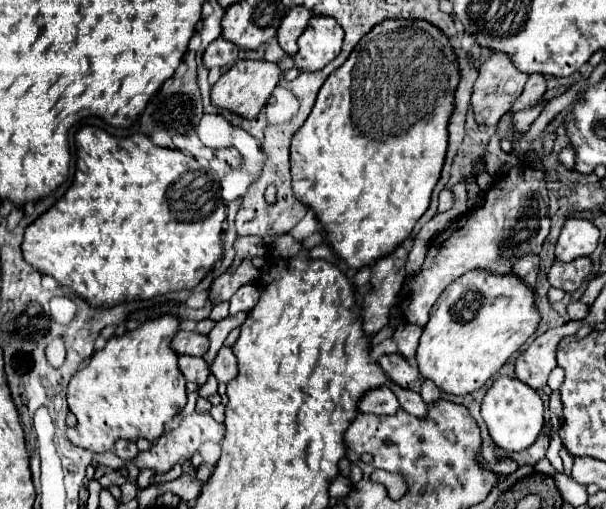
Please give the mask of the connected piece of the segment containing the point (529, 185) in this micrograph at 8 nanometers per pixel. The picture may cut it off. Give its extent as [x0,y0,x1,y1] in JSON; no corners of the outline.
[400,167,548,327]

